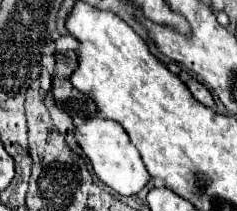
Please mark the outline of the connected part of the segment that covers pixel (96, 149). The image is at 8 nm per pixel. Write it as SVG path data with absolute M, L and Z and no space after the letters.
M95 115L95 117L85 119L81 125L77 125L73 135L75 135L75 141L77 141L79 149L83 151L83 155L91 161L93 171L99 177L99 181L103 185L107 185L109 189L113 189L115 193L135 195L149 181L149 173L141 161L139 151L131 145L125 129L117 121L103 119L101 115Z

